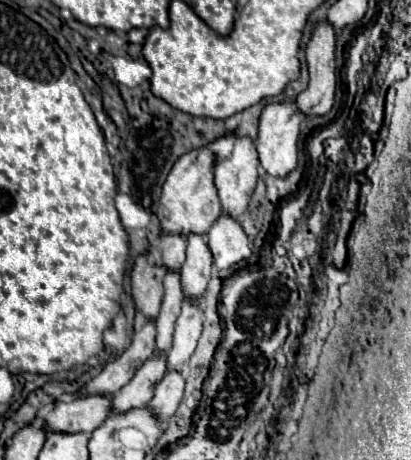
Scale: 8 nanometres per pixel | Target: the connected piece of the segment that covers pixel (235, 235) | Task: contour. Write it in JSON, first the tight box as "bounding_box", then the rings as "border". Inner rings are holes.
{"bounding_box":[206,214,250,270],"border":[[[222,214],[216,224],[206,234],[210,254],[214,258],[214,268],[224,270],[232,264],[248,258],[250,252],[250,240],[244,234],[242,226],[236,220],[230,220],[230,216]]]}

